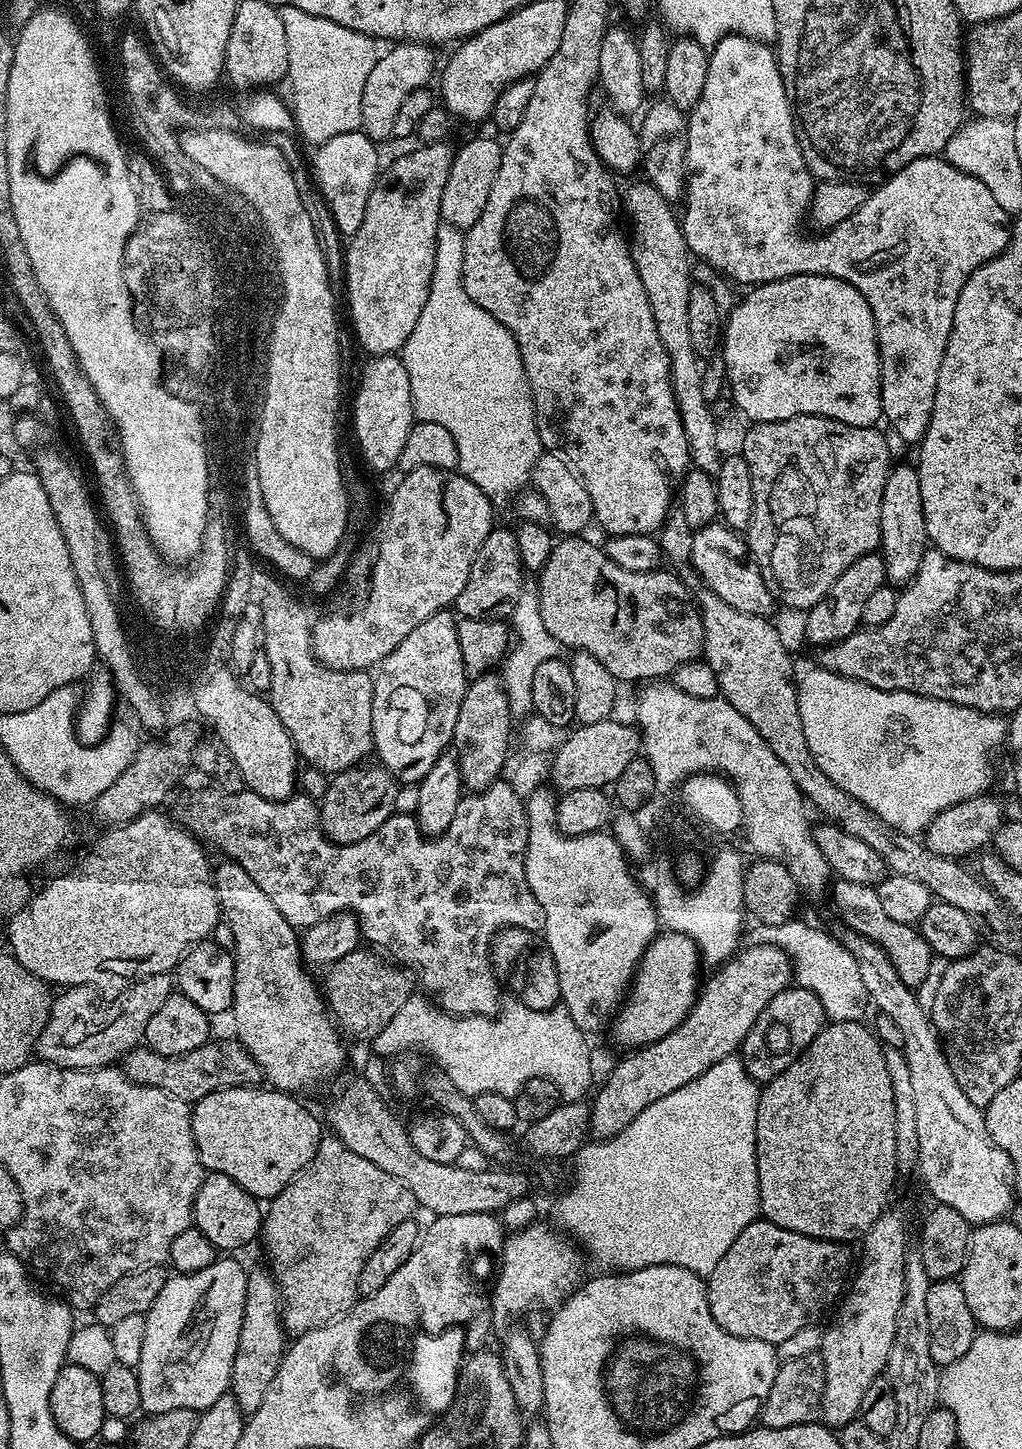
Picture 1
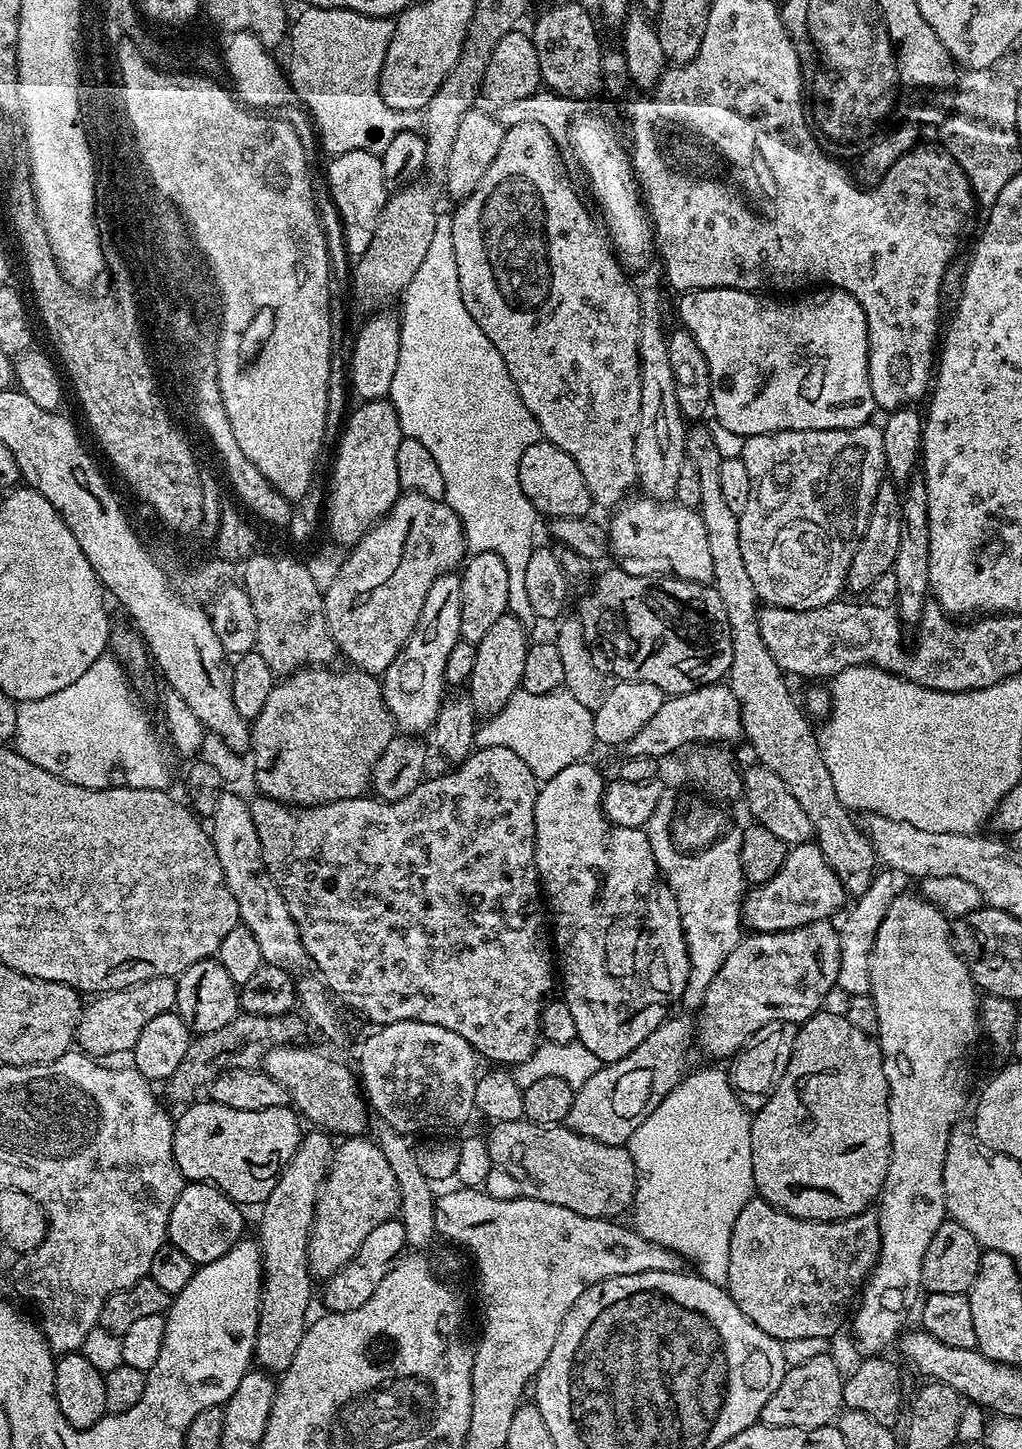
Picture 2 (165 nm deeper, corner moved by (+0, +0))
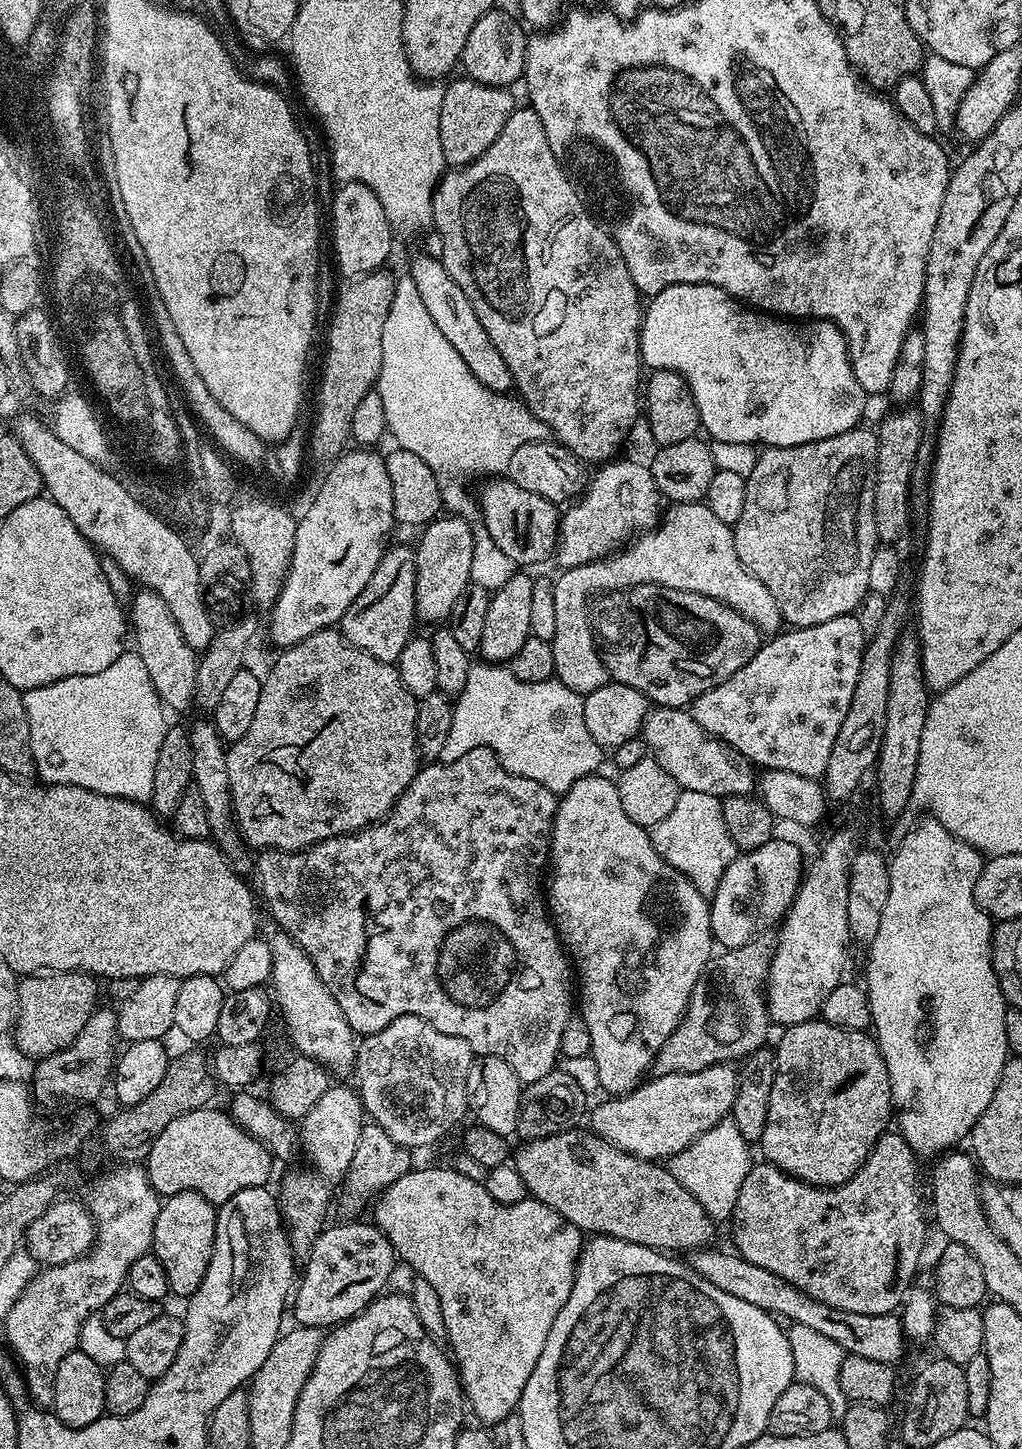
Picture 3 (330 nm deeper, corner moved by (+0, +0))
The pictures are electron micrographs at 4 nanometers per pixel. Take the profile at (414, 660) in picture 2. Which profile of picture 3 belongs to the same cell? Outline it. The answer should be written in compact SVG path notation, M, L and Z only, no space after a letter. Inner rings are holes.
M444 514L439 518L432 521L431 524L427 525L423 529L424 532L420 536L420 541L417 544L414 544L414 555L416 557L416 614L417 617L421 621L423 620L440 620L436 622L444 622L451 617L452 611L454 610L454 606L458 606L458 598L462 598L462 594L464 591L468 589L468 585L472 583L472 579L470 578L470 566L474 562L474 542L476 541L476 533L474 531L473 525L471 524L465 517L458 516L455 514Z

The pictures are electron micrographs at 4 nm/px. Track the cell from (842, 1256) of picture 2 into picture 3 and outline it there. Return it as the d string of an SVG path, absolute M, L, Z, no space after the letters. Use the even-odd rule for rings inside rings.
M889 1130L878 1138L878 1142L870 1150L863 1166L845 1184L839 1184L833 1188L819 1188L813 1184L807 1184L804 1180L794 1178L786 1174L781 1168L776 1168L767 1162L753 1163L748 1169L746 1178L742 1178L741 1190L734 1203L733 1212L730 1217L732 1224L732 1240L735 1251L746 1262L754 1262L754 1266L762 1266L762 1270L770 1270L770 1274L778 1274L786 1282L793 1284L802 1294L822 1302L826 1306L834 1306L834 1310L842 1310L850 1314L870 1314L871 1316L886 1316L895 1313L903 1305L904 1297L908 1295L913 1287L912 1279L920 1268L920 1255L924 1252L924 1239L928 1236L928 1224L924 1221L926 1216L926 1200L920 1197L920 1168L918 1157L912 1151L912 1147L906 1142L906 1138L899 1131Z

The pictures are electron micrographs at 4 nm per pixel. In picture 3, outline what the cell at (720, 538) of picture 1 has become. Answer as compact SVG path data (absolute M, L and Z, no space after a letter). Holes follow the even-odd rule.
M620 459L599 465L595 469L596 477L587 481L583 495L563 509L560 538L556 541L554 553L554 560L560 563L561 569L577 568L591 560L611 556L637 534L643 534L660 523L662 497L656 489L651 467L636 460Z

